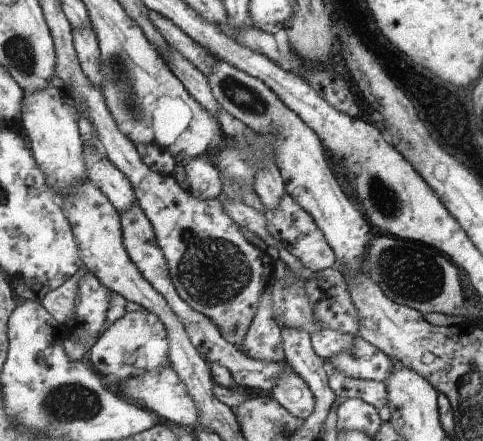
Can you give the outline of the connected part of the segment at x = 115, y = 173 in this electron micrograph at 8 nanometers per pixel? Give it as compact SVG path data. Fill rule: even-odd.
M87 141L84 144L88 166L86 174L89 175L90 182L110 199L119 214L128 212L134 204L139 204L136 192L124 173L115 168L108 158L98 154L92 146L87 146Z

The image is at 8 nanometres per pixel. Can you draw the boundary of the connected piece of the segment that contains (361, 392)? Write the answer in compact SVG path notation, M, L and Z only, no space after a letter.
M324 359L324 368L328 375L330 388L338 398L363 400L378 411L380 420L388 422L391 417L388 390L383 382L372 379L358 379L336 370Z

